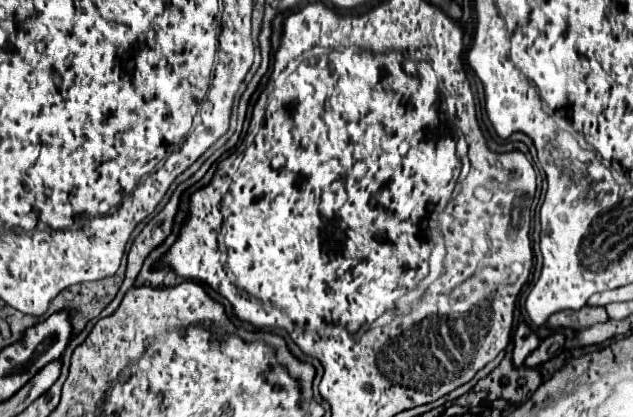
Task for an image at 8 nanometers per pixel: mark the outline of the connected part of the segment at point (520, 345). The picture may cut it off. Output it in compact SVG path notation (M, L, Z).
M526 322L518 324L512 342L514 342L514 356L512 356L512 360L514 360L516 368L520 368L524 364L524 360L526 360L526 356L534 348L538 348L538 344L540 344L536 330L530 324L526 324Z

